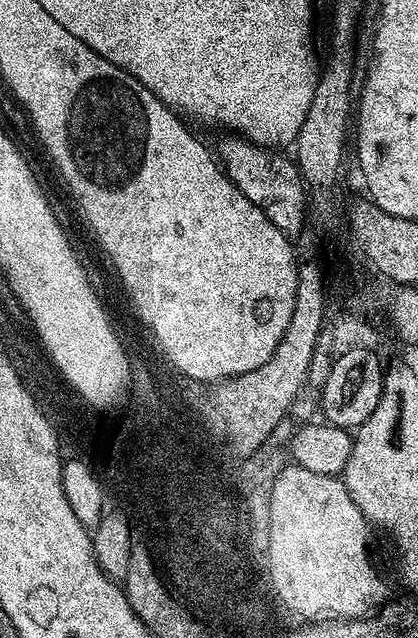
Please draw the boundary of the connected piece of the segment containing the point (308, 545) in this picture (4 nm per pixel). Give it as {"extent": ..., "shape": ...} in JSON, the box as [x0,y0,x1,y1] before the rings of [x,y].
{"extent":[272,468,377,621],"shape":[[[302,468],[300,470],[285,470],[285,477],[279,478],[276,482],[277,490],[273,497],[273,532],[272,532],[272,583],[278,592],[281,592],[281,599],[289,607],[296,608],[296,611],[305,621],[328,621],[330,619],[359,619],[362,616],[368,616],[371,609],[369,606],[376,601],[377,595],[373,592],[373,586],[377,583],[377,575],[373,572],[373,567],[369,564],[369,531],[370,524],[366,523],[359,505],[351,501],[351,493],[347,493],[344,482],[336,475],[324,475],[323,473],[311,472],[310,469]]]}

